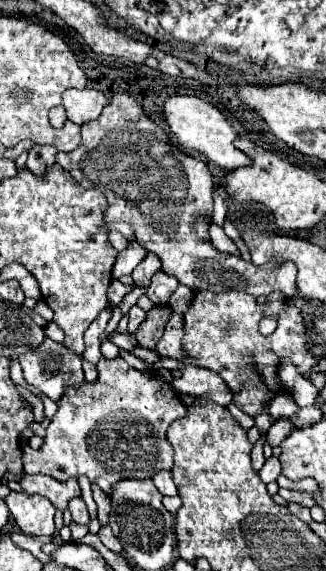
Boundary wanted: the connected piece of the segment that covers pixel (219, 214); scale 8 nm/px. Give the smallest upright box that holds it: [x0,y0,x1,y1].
[212,191,226,227]

